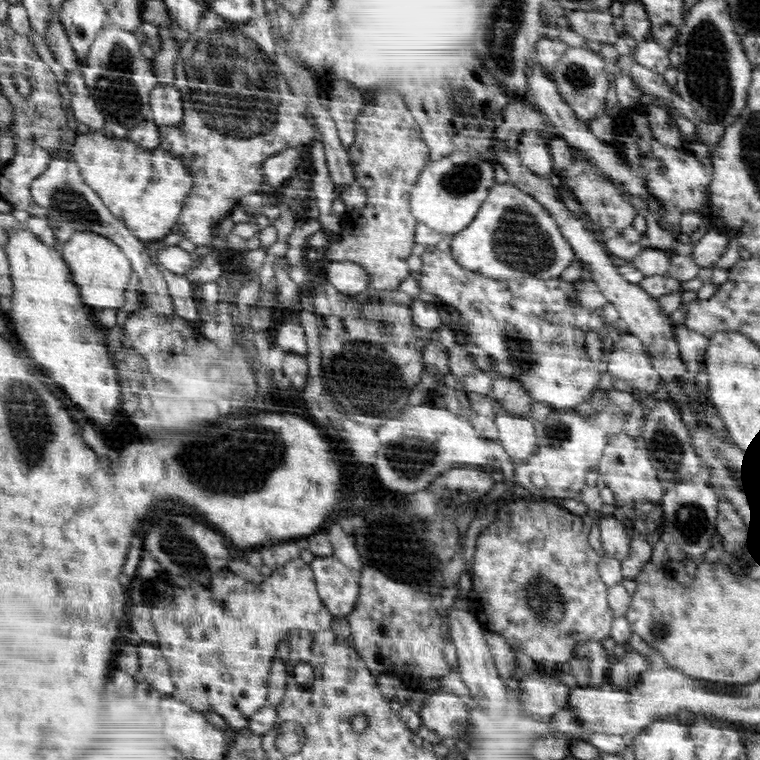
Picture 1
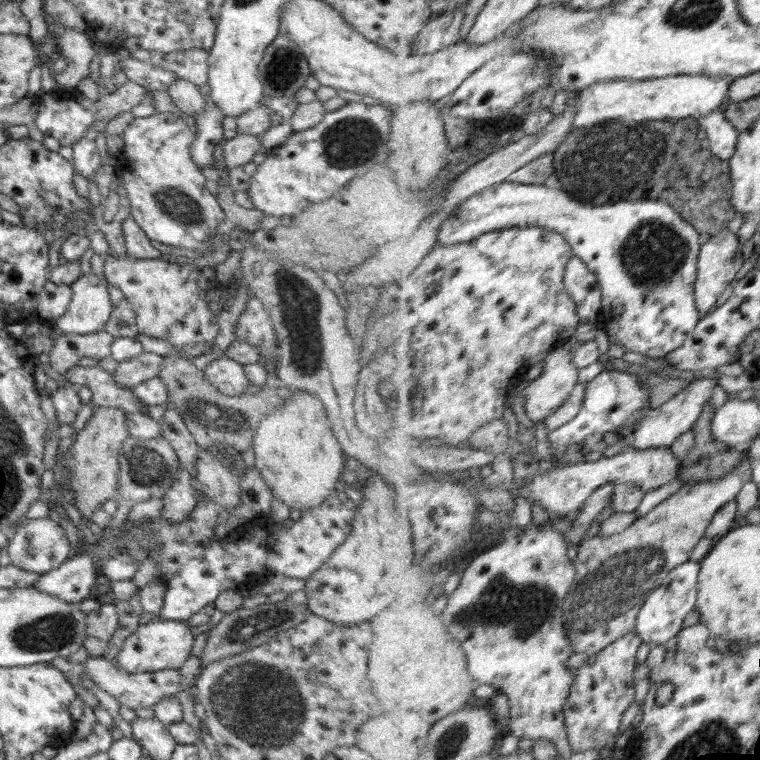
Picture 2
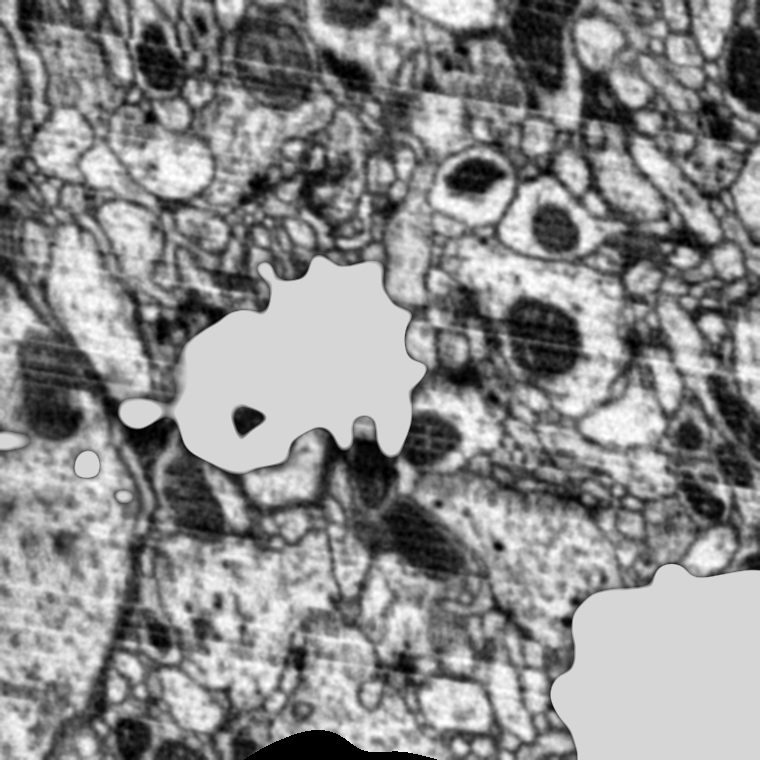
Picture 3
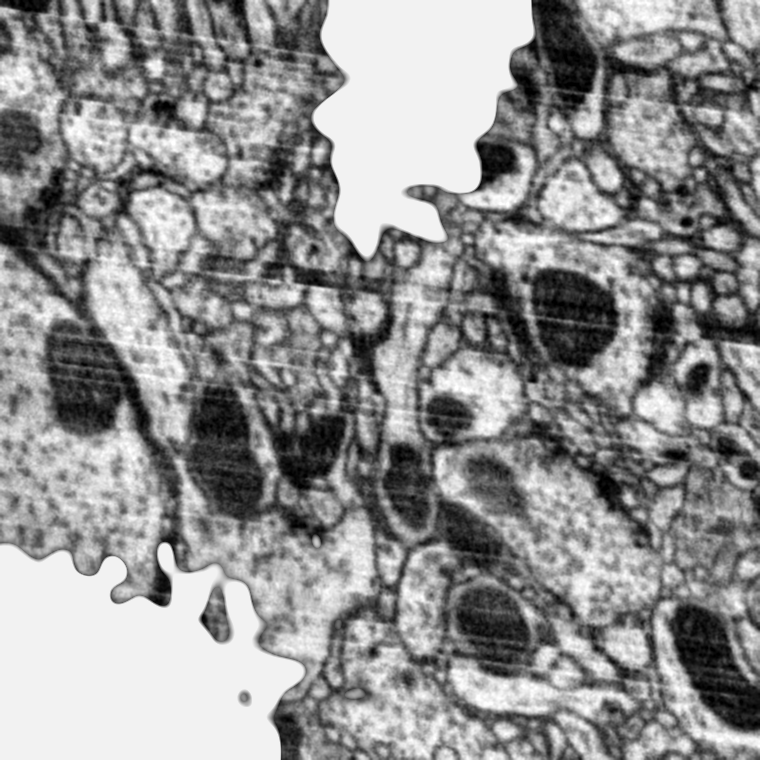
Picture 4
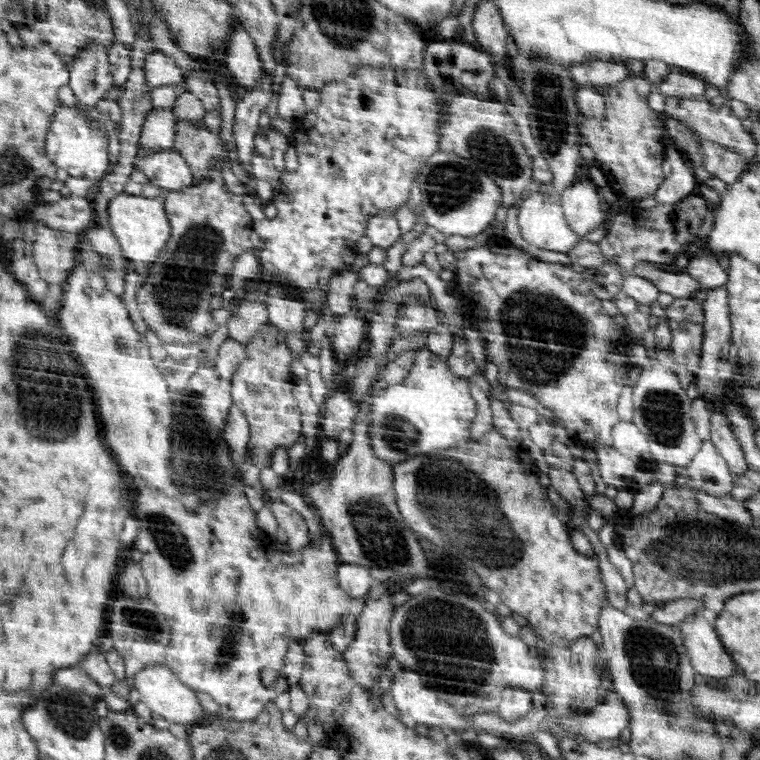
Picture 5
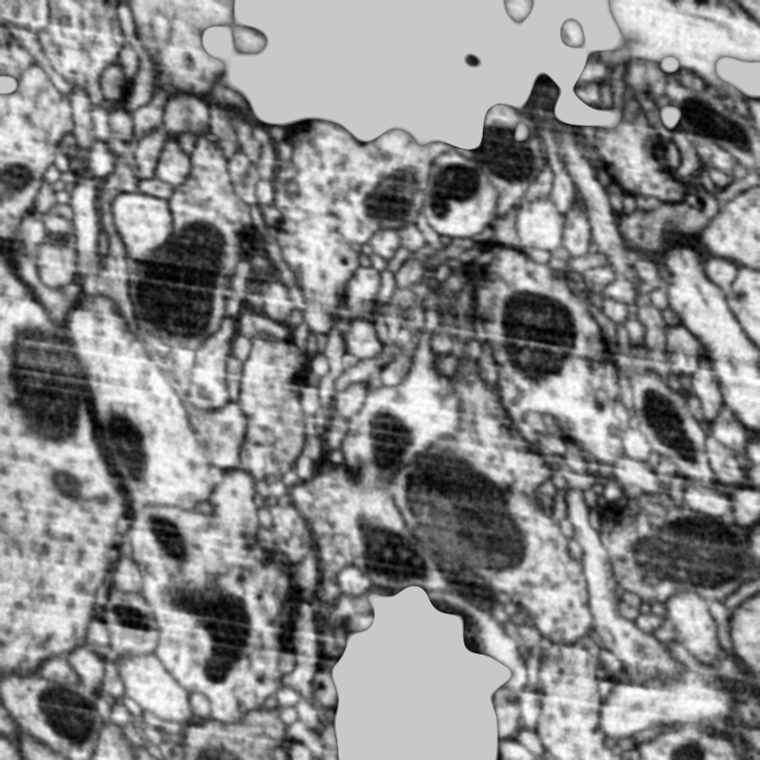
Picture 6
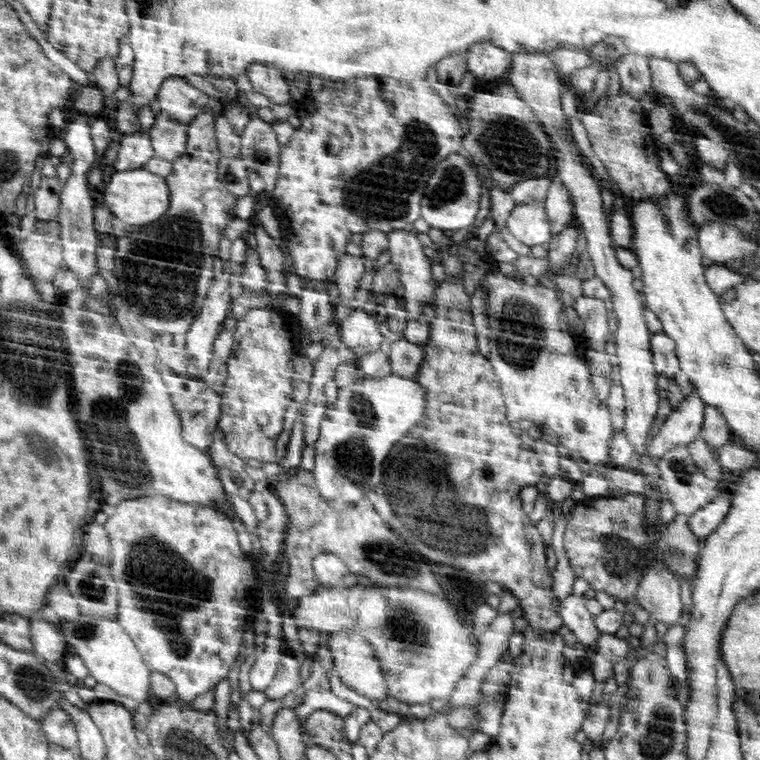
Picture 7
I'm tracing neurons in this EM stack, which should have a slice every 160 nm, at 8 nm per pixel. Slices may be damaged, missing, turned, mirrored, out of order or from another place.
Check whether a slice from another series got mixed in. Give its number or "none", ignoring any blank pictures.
2

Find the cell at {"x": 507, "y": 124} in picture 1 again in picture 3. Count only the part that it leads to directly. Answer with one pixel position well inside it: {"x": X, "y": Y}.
{"x": 539, "y": 137}

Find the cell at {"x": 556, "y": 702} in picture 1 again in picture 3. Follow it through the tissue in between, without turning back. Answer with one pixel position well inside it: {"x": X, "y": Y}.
{"x": 538, "y": 692}

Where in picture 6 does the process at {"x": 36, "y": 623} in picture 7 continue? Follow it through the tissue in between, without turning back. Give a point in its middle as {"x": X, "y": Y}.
{"x": 85, "y": 662}

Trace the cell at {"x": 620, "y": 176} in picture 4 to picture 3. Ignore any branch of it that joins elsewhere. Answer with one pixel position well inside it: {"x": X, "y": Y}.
{"x": 571, "y": 167}

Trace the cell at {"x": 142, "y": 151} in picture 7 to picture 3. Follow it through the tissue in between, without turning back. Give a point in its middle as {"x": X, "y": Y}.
{"x": 177, "y": 114}

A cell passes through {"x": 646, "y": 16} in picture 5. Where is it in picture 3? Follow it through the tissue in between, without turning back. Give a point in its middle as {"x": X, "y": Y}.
{"x": 597, "y": 42}

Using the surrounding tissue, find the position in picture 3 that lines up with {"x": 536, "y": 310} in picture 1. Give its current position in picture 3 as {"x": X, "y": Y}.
{"x": 564, "y": 299}

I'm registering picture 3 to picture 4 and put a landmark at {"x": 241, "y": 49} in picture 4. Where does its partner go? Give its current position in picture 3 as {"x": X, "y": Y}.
{"x": 218, "y": 61}

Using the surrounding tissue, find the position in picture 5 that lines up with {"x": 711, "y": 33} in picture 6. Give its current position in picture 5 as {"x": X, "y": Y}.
{"x": 711, "y": 33}

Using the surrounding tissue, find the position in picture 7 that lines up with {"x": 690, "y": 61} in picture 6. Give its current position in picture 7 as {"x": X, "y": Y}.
{"x": 687, "y": 62}

